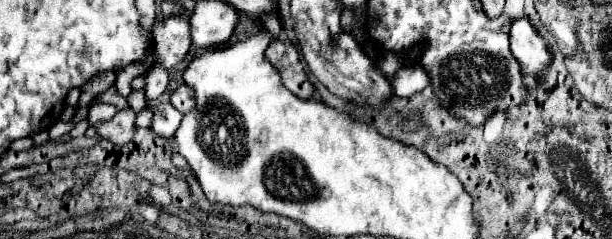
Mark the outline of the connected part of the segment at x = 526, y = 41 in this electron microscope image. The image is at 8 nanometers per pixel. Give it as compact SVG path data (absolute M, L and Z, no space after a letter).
M515 19L511 31L511 53L521 63L523 75L531 79L541 79L551 63L551 53L545 47L545 41L537 35L533 25L527 19Z

